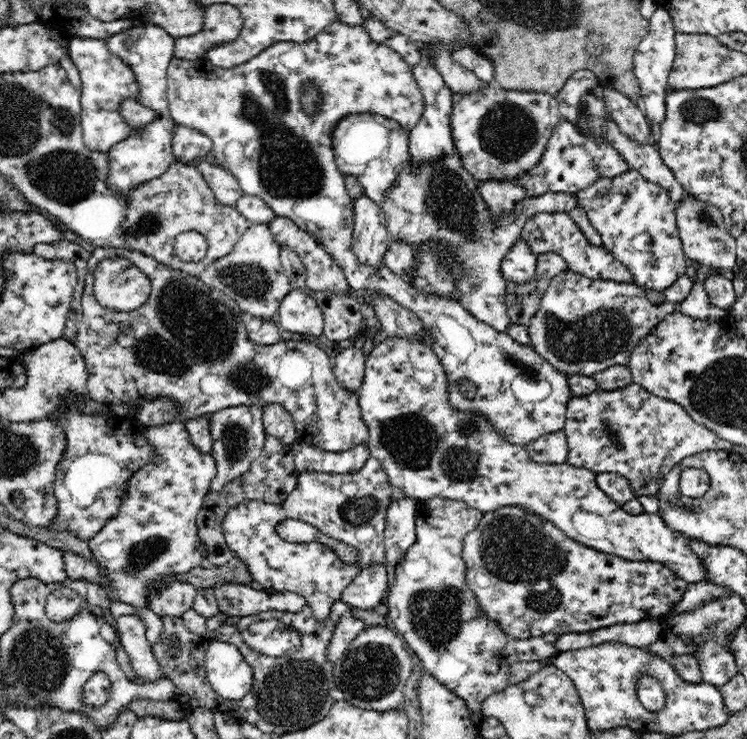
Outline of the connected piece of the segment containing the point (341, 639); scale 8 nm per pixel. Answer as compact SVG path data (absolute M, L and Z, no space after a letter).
M351 614L344 615L344 618L341 618L334 626L332 640L326 647L326 661L333 666L336 663L336 658L345 654L350 643L358 638L358 634L364 628L368 627L362 620L357 620Z

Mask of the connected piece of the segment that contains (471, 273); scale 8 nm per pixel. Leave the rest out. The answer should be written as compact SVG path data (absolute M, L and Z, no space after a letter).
M458 152L443 156L440 161L424 162L420 164L420 167L408 161L404 164L395 185L389 190L380 205L386 217L387 231L392 239L406 241L413 249L418 248L420 244L446 244L449 246L449 252L462 263L462 269L464 269L464 274L454 282L454 287L458 289L458 302L480 322L489 324L498 332L507 332L511 320L504 299L507 286L505 275L501 271L502 260L506 258L508 250L520 239L522 228L528 218L540 212L570 212L577 207L577 200L575 195L567 193L547 193L522 200L520 204L516 204L510 210L510 214L502 216L498 222L493 222L491 212L478 191L478 183L470 173L466 173Z

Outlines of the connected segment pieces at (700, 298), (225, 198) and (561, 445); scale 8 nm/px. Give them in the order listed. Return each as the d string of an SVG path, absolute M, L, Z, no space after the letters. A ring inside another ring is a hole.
M701 268L695 275L694 282L688 296L678 304L678 310L696 320L719 321L721 318L730 316L726 309L715 307L709 299L703 283L706 270Z
M198 158L191 162L192 166L198 169L198 172L202 172L204 181L214 193L216 200L219 200L222 204L228 204L235 206L236 200L240 200L243 196L242 188L240 188L238 180L226 171L220 165L210 164L203 158Z
M563 430L533 440L527 447L532 461L542 464L566 463L568 447Z

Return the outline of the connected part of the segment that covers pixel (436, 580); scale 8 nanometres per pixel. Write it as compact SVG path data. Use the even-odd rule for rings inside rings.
M440 497L417 499L416 540L406 554L394 566L394 582L388 590L388 616L394 623L395 632L402 634L405 644L422 661L428 671L440 684L459 696L466 703L473 718L482 720L481 706L489 697L510 686L511 667L516 662L542 661L555 656L557 634L544 634L538 638L511 638L502 628L483 612L476 597L466 583L466 563L463 559L463 540L476 528L483 512L469 507L459 500Z

